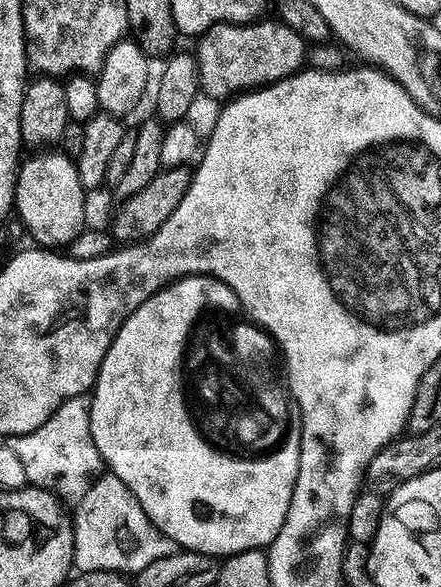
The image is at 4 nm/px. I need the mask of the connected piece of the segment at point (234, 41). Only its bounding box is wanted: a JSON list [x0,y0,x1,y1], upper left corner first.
[195,18,307,101]

